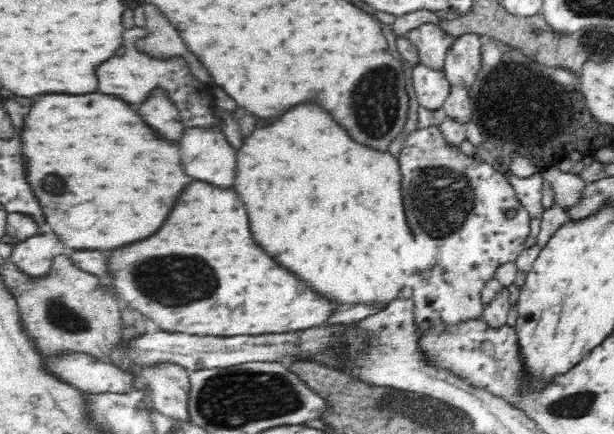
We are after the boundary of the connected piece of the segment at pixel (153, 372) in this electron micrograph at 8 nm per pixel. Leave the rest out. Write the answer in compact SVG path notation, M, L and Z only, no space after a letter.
M174 362L152 364L140 369L140 377L148 389L149 405L176 418L190 417L188 393L191 371L184 365Z

